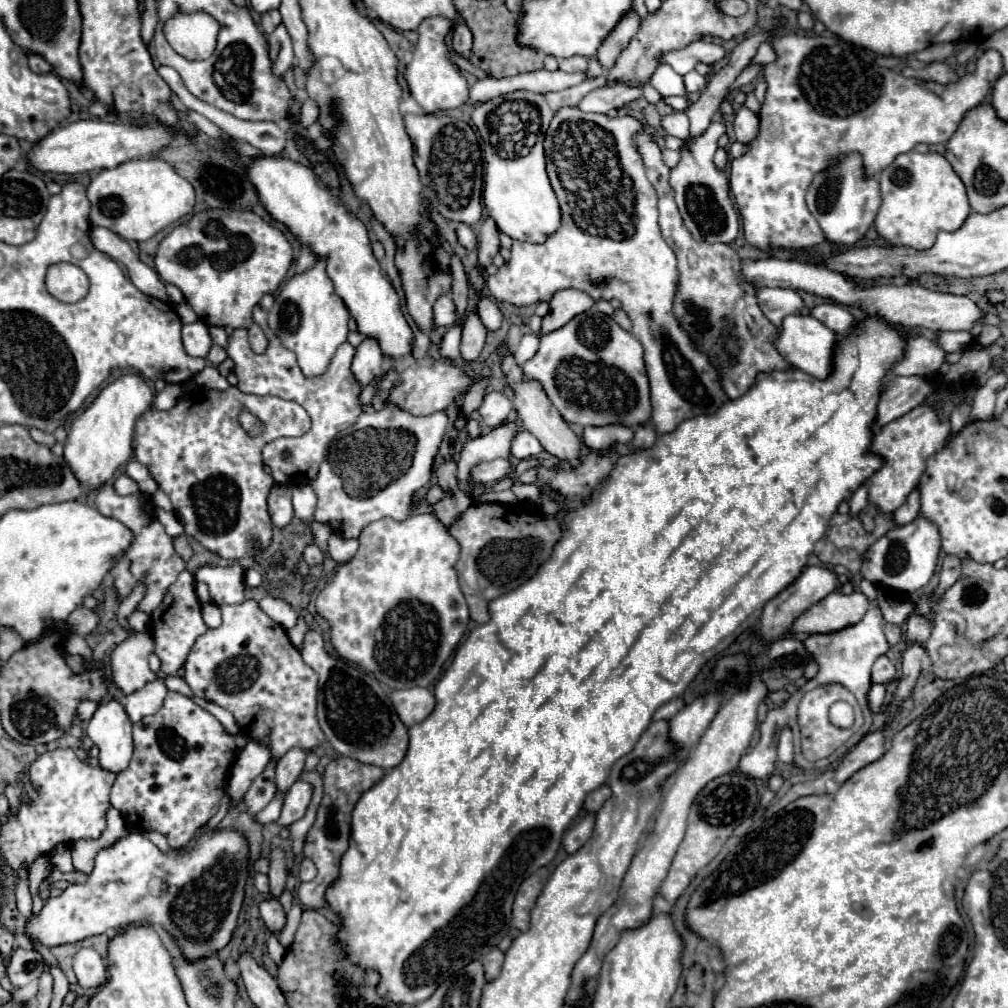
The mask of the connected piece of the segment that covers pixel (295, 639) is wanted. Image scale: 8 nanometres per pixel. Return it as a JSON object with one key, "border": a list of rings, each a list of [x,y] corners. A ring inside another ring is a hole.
{"border":[[[301,615],[299,621],[297,621],[297,625],[295,625],[293,629],[289,629],[287,635],[289,635],[291,643],[297,647],[297,645],[303,641],[303,635],[305,635],[305,633],[307,633],[307,623],[305,623],[305,619],[303,619],[303,615]]]}

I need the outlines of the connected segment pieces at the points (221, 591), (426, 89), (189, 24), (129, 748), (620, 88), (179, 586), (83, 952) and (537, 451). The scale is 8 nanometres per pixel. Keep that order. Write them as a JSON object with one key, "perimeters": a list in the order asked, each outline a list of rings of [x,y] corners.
{"perimeters":[[[[239,563],[231,565],[203,565],[195,571],[195,579],[209,585],[211,601],[215,605],[237,605],[245,601],[245,569]]],[[[427,17],[427,19],[423,19],[419,29],[417,29],[419,41],[413,49],[413,59],[405,67],[405,81],[409,85],[411,95],[425,109],[425,113],[431,113],[431,115],[441,115],[441,113],[447,113],[451,109],[459,109],[469,99],[467,81],[461,75],[461,71],[451,63],[449,51],[443,43],[443,37],[451,29],[451,25],[453,25],[453,21],[447,19],[447,17]]],[[[179,13],[165,23],[171,47],[187,59],[207,59],[215,51],[219,23],[207,13]]],[[[119,701],[99,705],[87,727],[89,739],[99,747],[99,767],[109,773],[127,769],[133,753],[131,721]]],[[[607,81],[607,85],[587,93],[583,101],[577,105],[581,111],[591,113],[607,113],[609,109],[621,109],[627,103],[633,103],[643,97],[641,85],[631,85],[623,81]]],[[[187,569],[181,571],[177,581],[169,587],[163,603],[167,603],[167,609],[163,611],[163,605],[161,605],[149,617],[149,633],[155,641],[155,655],[161,659],[161,673],[175,675],[183,667],[195,639],[207,631],[207,625],[205,625],[203,615],[201,615],[201,603],[195,595],[193,573],[189,573]]],[[[79,949],[73,971],[83,989],[97,989],[107,981],[107,971],[101,955],[95,949]]],[[[521,431],[515,441],[513,441],[513,447],[511,447],[511,453],[517,461],[525,461],[525,459],[533,459],[533,457],[539,457],[543,453],[543,447],[541,443],[529,433],[529,431]]]]}

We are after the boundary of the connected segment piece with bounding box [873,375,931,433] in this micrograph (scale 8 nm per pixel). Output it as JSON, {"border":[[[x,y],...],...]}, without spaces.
{"border":[[[919,375],[913,377],[889,377],[881,387],[881,397],[877,403],[877,417],[873,423],[873,433],[893,419],[909,413],[913,407],[923,403],[931,393],[931,381]]]}

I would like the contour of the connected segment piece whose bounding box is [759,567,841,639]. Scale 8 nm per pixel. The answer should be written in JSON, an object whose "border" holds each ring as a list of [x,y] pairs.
{"border":[[[805,567],[801,571],[801,575],[787,587],[783,589],[777,597],[773,597],[765,609],[763,609],[763,615],[761,615],[761,621],[759,621],[759,635],[763,635],[765,639],[777,639],[781,637],[783,633],[787,633],[789,625],[793,623],[793,619],[797,615],[801,615],[803,611],[807,611],[811,605],[815,605],[817,601],[821,601],[823,597],[827,597],[829,593],[837,591],[841,587],[841,581],[839,577],[829,571],[827,567]]]}

